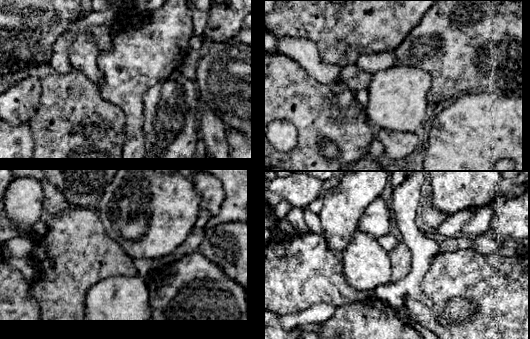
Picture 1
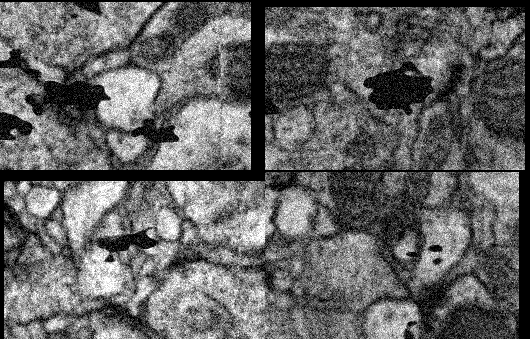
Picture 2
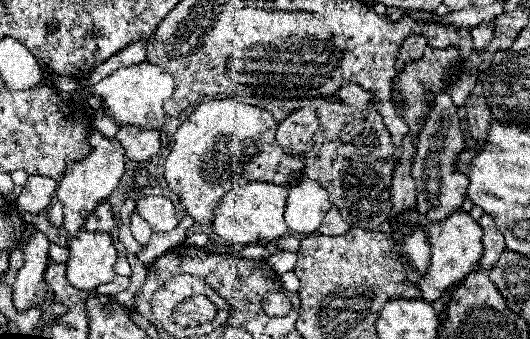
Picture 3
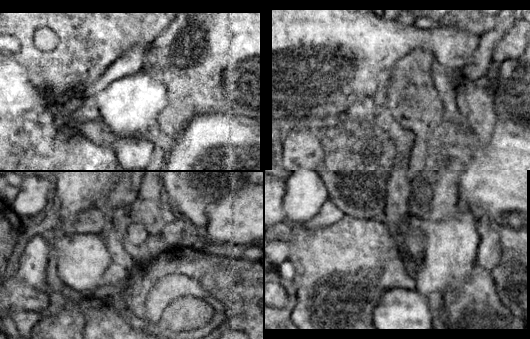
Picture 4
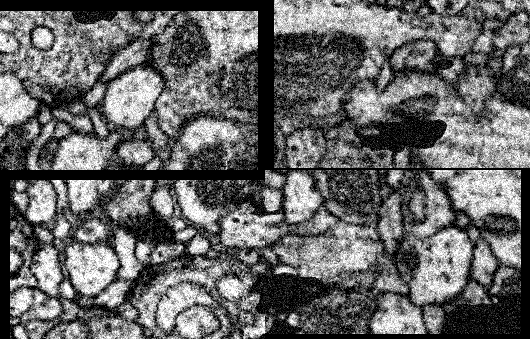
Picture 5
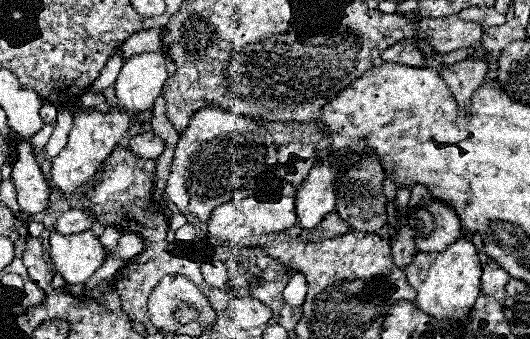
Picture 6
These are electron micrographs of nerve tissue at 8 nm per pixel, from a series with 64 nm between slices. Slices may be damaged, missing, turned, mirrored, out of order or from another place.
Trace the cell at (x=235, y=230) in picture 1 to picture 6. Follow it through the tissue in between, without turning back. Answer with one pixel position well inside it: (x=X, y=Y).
(x=527, y=315)

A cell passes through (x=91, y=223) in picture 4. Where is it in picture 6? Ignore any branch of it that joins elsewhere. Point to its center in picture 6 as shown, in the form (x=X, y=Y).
(x=71, y=222)

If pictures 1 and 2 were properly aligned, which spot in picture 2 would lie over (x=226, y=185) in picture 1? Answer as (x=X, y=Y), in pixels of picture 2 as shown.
(x=498, y=207)

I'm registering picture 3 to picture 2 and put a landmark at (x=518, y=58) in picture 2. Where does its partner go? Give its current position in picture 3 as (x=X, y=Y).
(x=523, y=51)

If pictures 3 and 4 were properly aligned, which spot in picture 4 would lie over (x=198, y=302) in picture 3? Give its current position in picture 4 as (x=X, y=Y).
(x=195, y=304)

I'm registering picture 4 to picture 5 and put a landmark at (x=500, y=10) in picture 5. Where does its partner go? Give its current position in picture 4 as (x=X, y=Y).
(x=498, y=21)

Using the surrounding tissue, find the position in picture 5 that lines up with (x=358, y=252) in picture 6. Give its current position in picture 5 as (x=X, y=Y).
(x=349, y=247)

